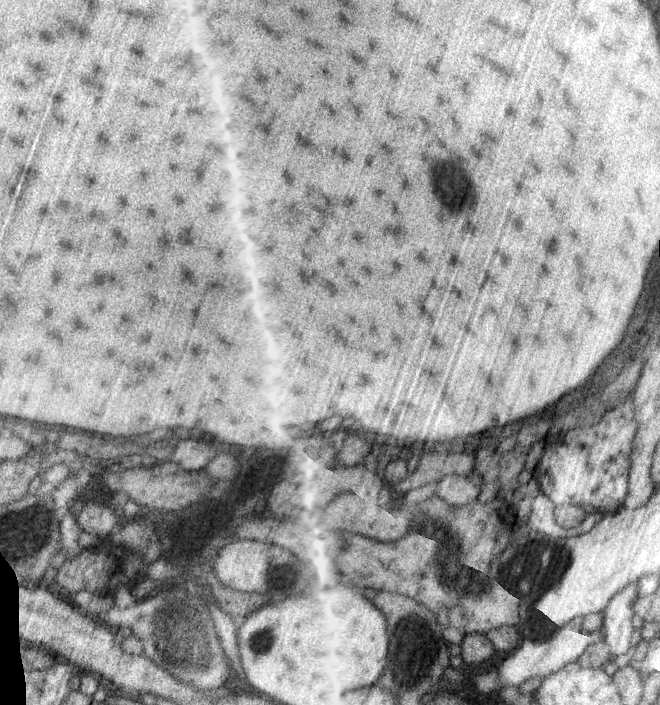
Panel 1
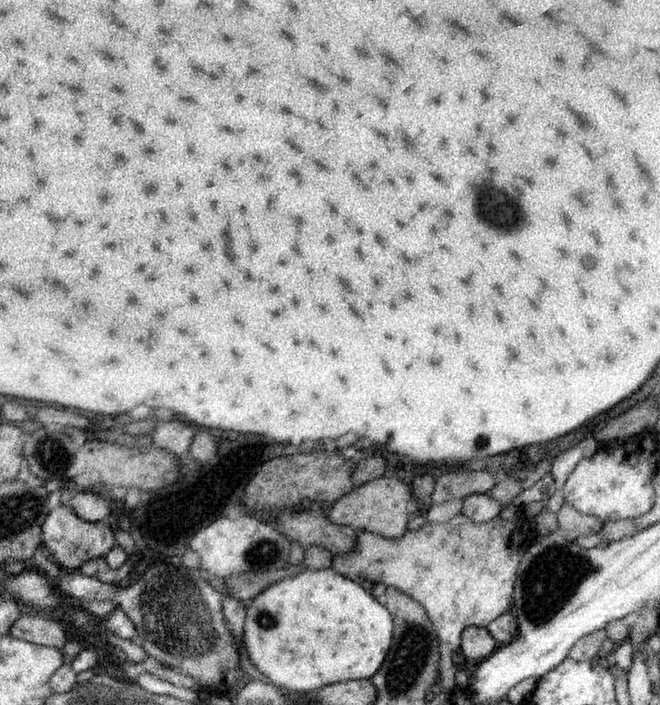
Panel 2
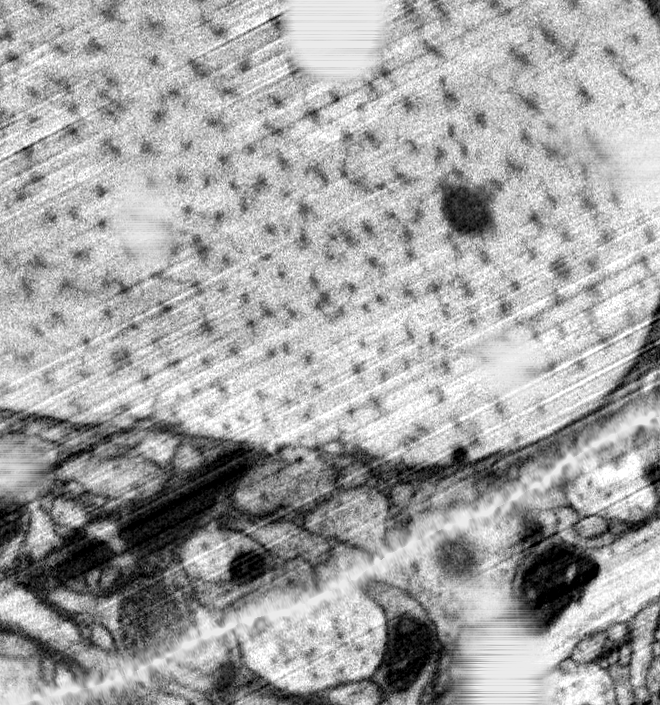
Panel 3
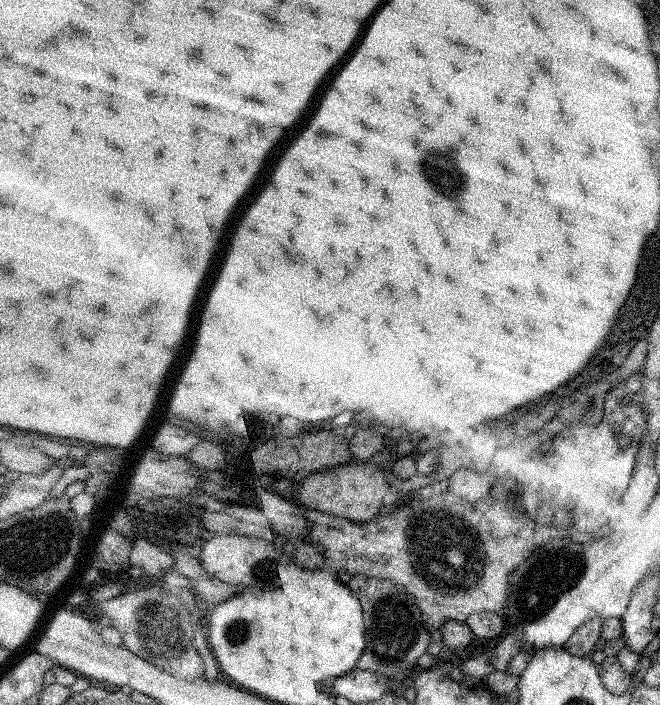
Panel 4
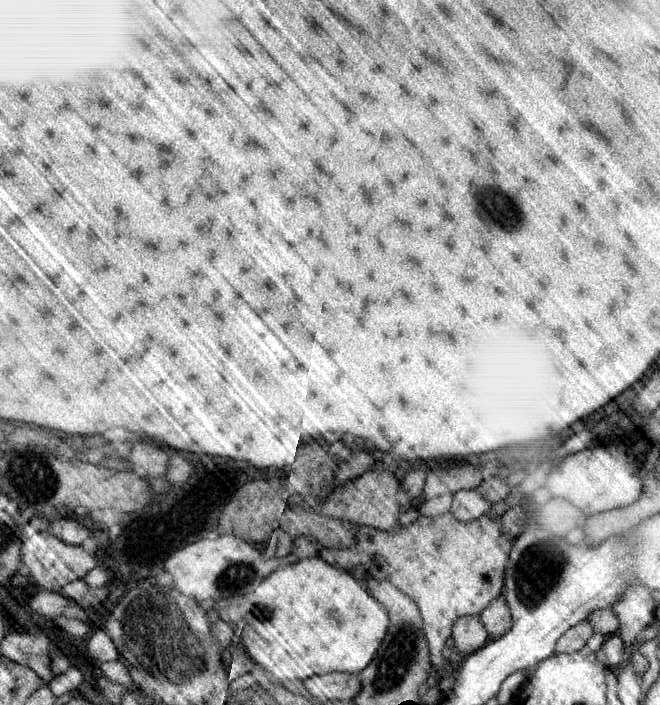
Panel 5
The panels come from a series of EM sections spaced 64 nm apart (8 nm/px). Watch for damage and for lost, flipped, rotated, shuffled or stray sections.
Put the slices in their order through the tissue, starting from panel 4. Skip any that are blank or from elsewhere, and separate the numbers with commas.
4, 1, 3, 2, 5

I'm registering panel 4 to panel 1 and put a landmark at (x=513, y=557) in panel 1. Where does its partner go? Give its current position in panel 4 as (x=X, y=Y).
(x=527, y=561)

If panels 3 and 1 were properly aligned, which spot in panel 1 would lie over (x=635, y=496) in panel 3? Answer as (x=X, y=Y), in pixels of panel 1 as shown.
(x=608, y=486)

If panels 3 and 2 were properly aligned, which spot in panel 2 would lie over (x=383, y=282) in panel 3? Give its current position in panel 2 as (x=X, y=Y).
(x=406, y=270)

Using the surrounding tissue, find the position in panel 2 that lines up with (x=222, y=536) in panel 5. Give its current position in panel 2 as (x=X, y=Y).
(x=239, y=514)

